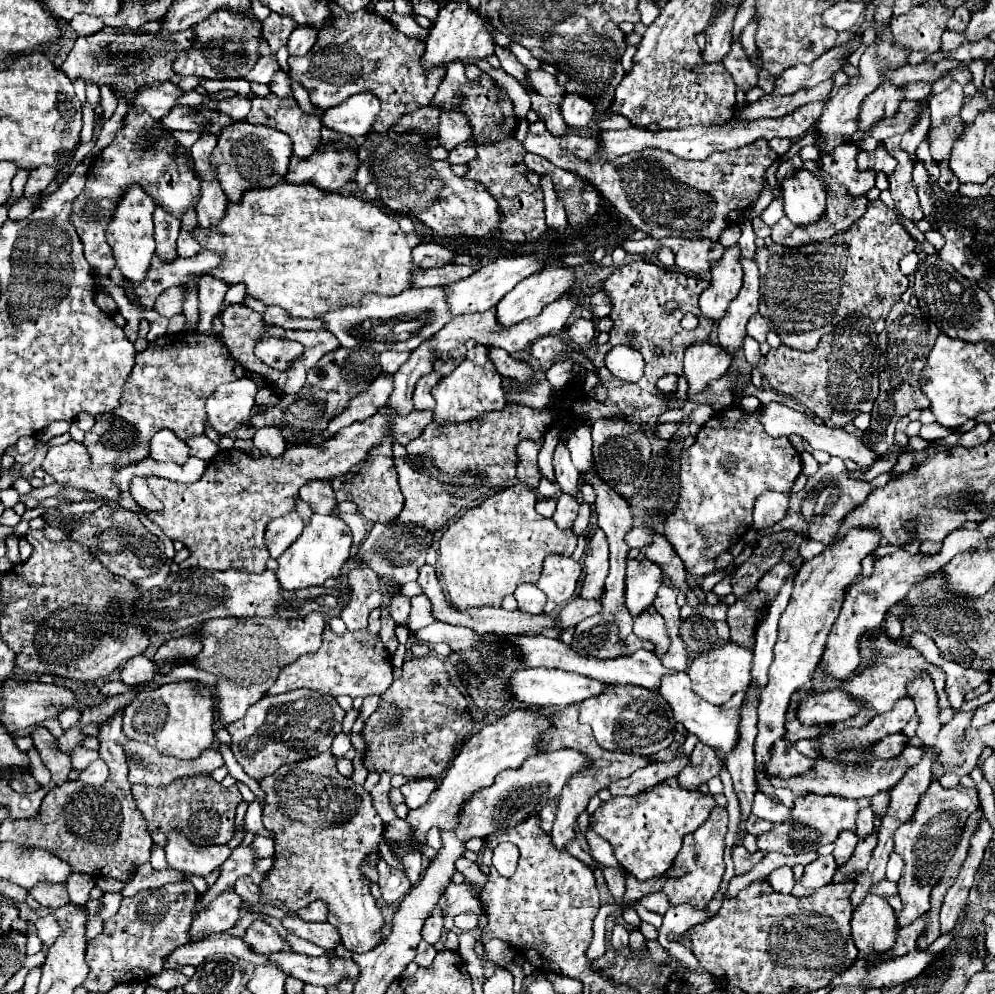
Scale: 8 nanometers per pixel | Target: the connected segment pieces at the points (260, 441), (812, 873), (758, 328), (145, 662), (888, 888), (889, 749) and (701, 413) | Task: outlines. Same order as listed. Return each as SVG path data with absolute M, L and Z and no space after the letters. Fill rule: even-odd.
M273 426L257 430L257 434L253 436L253 444L263 456L271 456L271 458L279 458L283 454L283 450L287 450L287 444L285 444L279 428L273 428Z
M833 854L829 856L819 856L811 864L805 866L805 872L801 876L801 884L805 888L821 888L833 880L833 874L837 870Z
M755 314L755 316L749 320L749 324L747 324L747 334L749 334L751 338L755 338L759 344L763 344L765 338L767 338L767 332L769 332L769 326L765 324L763 316L761 316L761 314Z
M135 656L125 662L125 666L119 674L119 680L127 686L137 686L143 682L149 682L153 678L153 674L155 674L153 660L145 658L145 656Z
M881 880L877 884L873 884L869 888L871 894L877 894L877 896L889 896L889 894L897 894L897 884L895 882L887 882L887 880Z
M899 732L899 734L887 736L879 744L875 744L873 750L871 750L871 754L879 756L883 760L887 760L887 758L891 760L891 758L897 758L897 754L905 750L905 746L907 746L907 736L903 732Z
M700 404L691 412L691 420L695 422L695 424L699 424L699 426L703 426L703 424L707 424L709 422L709 418L712 418L715 414L715 411L709 406L709 404Z

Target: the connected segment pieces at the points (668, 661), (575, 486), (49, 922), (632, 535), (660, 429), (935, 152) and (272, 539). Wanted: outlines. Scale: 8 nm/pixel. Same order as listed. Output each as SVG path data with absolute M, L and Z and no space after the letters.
M679 638L679 645L670 645L665 659L661 662L666 668L677 672L684 671L687 667L688 653L682 640Z
M561 442L555 448L553 466L555 466L555 478L557 478L559 486L561 486L561 490L571 494L571 496L577 496L577 492L579 492L579 472L575 468L573 460L571 460L567 442Z
M47 914L47 916L39 918L35 922L35 926L37 926L37 934L39 934L41 942L47 944L47 946L51 946L55 942L55 938L63 932L63 928L59 926L59 922L55 922L55 916L53 914Z
M639 524L639 526L633 526L633 530L629 530L629 532L627 532L627 538L625 538L625 540L629 542L627 546L629 546L629 548L645 546L647 540L649 540L647 534L649 534L649 530L647 530L645 526L641 526L641 524Z
M675 422L673 424L659 424L657 428L655 428L655 438L657 440L667 440L667 438L673 438L673 434L679 430L679 426L675 426Z
M955 116L949 122L929 130L929 148L931 148L931 156L935 162L943 162L949 158L951 146L955 144L955 138L959 136L961 128L963 128L961 116Z
M297 512L271 520L265 530L265 542L267 542L267 550L269 550L271 558L279 558L283 554L283 550L287 550L287 546L291 546L291 542L295 542L295 538L299 538L303 528L305 528L305 524L297 516Z

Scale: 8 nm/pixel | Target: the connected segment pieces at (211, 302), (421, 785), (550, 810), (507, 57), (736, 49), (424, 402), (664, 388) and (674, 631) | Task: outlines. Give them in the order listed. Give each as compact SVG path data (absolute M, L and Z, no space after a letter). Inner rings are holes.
M209 274L199 280L199 311L200 320L197 331L206 335L216 335L212 332L213 320L225 302L229 286L219 282L219 278L211 278Z
M425 778L425 780L411 780L407 784L401 786L401 792L405 796L405 804L409 808L419 808L427 802L427 798L431 796L431 792L437 788L433 778Z
M547 804L547 806L539 812L543 832L551 832L551 826L553 826L553 822L555 822L555 812L557 812L557 804Z
M495 46L495 56L499 58L501 68L503 68L507 74L515 76L515 78L521 82L521 86L527 88L527 68L511 54L511 50L501 48L501 46Z
M739 40L733 42L731 52L723 58L723 66L729 70L729 74L735 80L735 86L743 92L749 92L751 88L757 86L757 68L751 64L747 58L745 50L741 48Z
M431 372L431 374L423 376L423 378L417 382L415 392L413 392L413 402L415 402L415 408L417 408L417 410L427 410L427 408L433 410L433 408L435 408L435 400L433 400L433 396L431 396L431 388L433 388L439 380L441 380L439 374Z
M669 374L669 376L663 376L659 382L657 382L657 388L663 392L663 394L671 394L677 390L677 376L675 374Z
M661 586L653 606L665 618L667 626L671 627L671 634L669 634L671 638L678 637L681 617L680 607L675 604L675 590L669 586Z

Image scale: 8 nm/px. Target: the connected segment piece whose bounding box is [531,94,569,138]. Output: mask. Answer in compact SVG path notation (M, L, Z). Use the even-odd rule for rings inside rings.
M531 94L531 108L539 114L539 118L545 122L547 130L549 130L553 136L561 138L563 134L569 134L569 126L563 122L563 116L561 116L559 106L547 102L545 98L541 98L541 96L537 96L537 94Z

